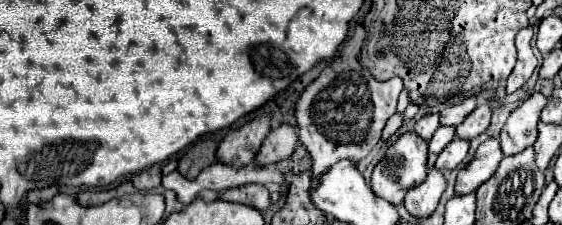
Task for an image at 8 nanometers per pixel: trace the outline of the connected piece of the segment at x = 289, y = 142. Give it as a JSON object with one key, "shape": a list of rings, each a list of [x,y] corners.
{"shape":[[[281,124],[279,128],[271,130],[261,144],[261,150],[255,158],[257,164],[271,164],[289,158],[297,146],[297,130],[291,124]]]}

